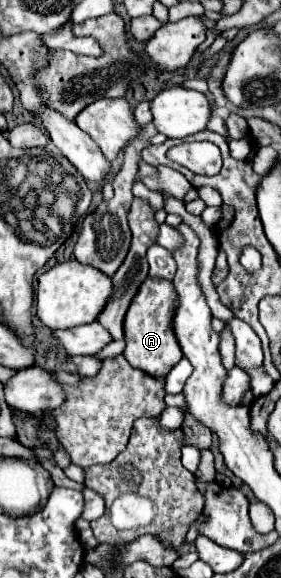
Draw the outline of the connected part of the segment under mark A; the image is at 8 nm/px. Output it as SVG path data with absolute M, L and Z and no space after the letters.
M147 277L145 283L139 287L139 293L131 301L123 323L125 343L127 343L123 355L131 367L141 369L143 373L151 373L151 377L165 377L171 371L171 367L181 361L183 353L173 335L171 319L169 319L173 317L175 305L177 305L177 293L171 281Z

